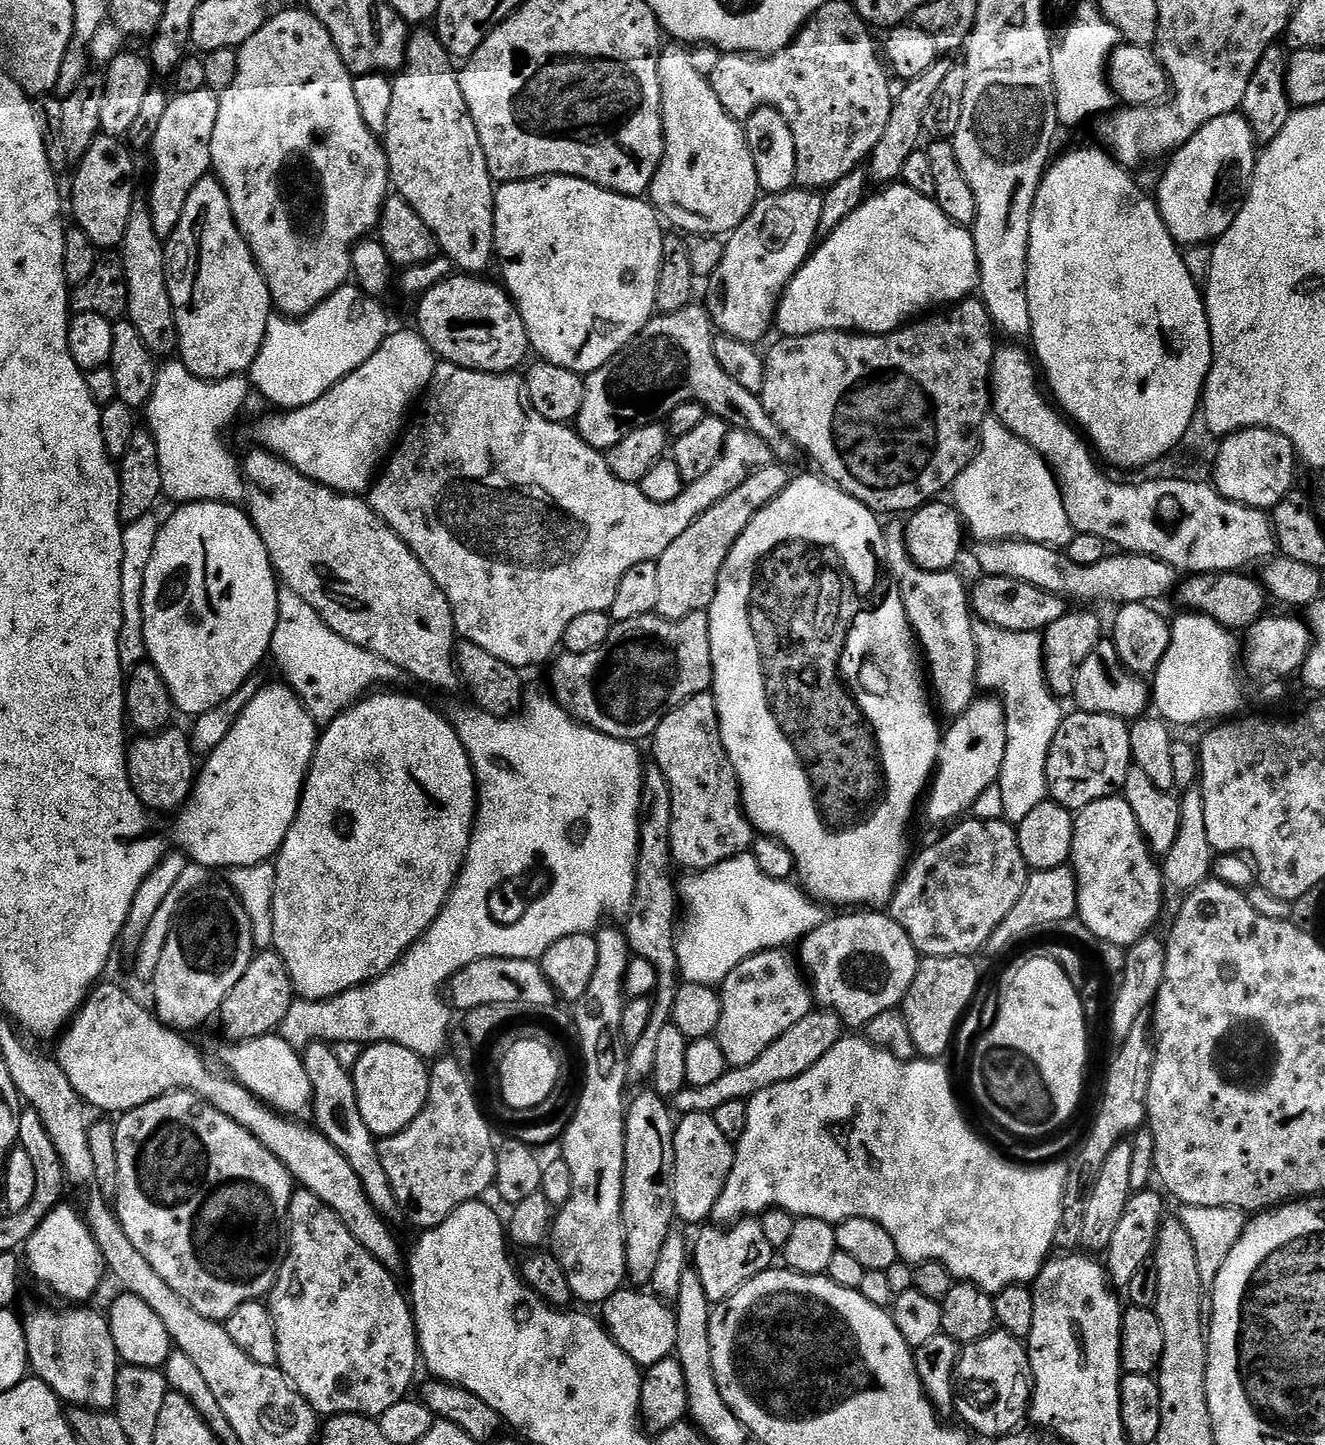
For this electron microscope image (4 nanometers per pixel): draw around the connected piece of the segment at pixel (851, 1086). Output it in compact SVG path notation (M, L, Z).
M848 1034L841 1038L830 1050L830 1054L826 1054L826 1058L822 1058L813 1068L806 1070L806 1074L790 1082L770 1086L770 1090L762 1090L748 1101L746 1134L742 1134L742 1138L735 1141L734 1166L722 1190L722 1198L718 1198L714 1206L711 1219L717 1225L731 1226L737 1220L745 1219L746 1214L763 1214L775 1208L789 1212L797 1218L818 1218L833 1226L850 1218L870 1218L878 1222L878 1226L882 1226L882 1230L886 1230L890 1238L894 1238L894 1246L898 1250L900 1260L913 1266L938 1262L946 1266L946 1270L950 1270L950 1274L957 1281L973 1284L993 1294L1015 1284L1031 1285L1053 1255L1052 1243L1055 1242L1056 1235L1061 1235L1062 1232L1062 1194L1068 1177L1067 1167L1062 1163L1048 1164L1045 1168L1019 1168L1018 1165L995 1156L964 1121L964 1116L956 1105L956 1096L952 1093L952 1080L943 1068L943 1063L927 1058L896 1060L889 1052L875 1048L868 1039L860 1037L859 1040L856 1036L859 1035Z

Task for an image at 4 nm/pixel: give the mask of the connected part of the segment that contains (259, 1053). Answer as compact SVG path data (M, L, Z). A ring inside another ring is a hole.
M278 1034L259 1036L253 1040L242 1040L231 1045L232 1049L224 1056L223 1067L238 1081L246 1090L254 1093L259 1100L263 1100L269 1108L275 1108L281 1116L289 1118L307 1117L312 1110L312 1087L310 1078L306 1078L306 1066L301 1053L289 1046Z

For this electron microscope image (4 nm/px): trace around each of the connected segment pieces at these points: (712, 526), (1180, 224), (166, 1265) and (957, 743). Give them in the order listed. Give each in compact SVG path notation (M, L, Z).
M774 462L746 478L734 494L726 494L722 502L710 506L706 514L699 516L670 547L667 548L656 564L658 570L658 606L655 615L667 620L682 620L712 607L712 600L718 590L718 578L726 562L728 552L738 542L740 535L750 526L750 522L774 498L786 490L790 475L783 463Z
M1231 112L1214 122L1206 122L1194 138L1190 138L1176 149L1171 157L1172 164L1160 182L1160 189L1154 192L1154 199L1160 205L1162 218L1167 222L1170 234L1181 246L1208 246L1219 240L1226 230L1238 218L1248 192L1252 188L1252 179L1256 173L1258 159L1258 141L1250 122L1240 112Z
M167 1092L162 1098L146 1102L146 1106L138 1106L133 1112L123 1113L116 1124L116 1145L118 1146L118 1170L116 1171L116 1182L114 1193L114 1207L116 1216L122 1222L122 1230L126 1230L126 1238L134 1242L138 1254L158 1270L162 1282L174 1290L174 1294L182 1294L198 1314L202 1314L211 1320L225 1321L242 1306L251 1300L263 1301L276 1285L276 1279L280 1273L280 1265L284 1262L286 1255L286 1237L288 1235L288 1207L290 1198L294 1191L294 1181L286 1166L250 1134L238 1122L226 1118L222 1110L214 1110L202 1098L198 1098L193 1092Z
M995 695L978 698L960 717L951 721L952 729L942 736L940 759L926 792L928 820L932 824L956 822L971 813L978 798L997 783L1006 750L1004 703Z

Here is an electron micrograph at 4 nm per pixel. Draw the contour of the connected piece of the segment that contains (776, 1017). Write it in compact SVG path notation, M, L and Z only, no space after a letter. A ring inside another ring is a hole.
M773 950L754 954L746 958L746 962L734 966L724 983L719 985L722 1014L714 1038L718 1046L722 1046L729 1068L750 1066L770 1042L778 1042L790 1026L798 1026L802 1018L814 1011L812 989L798 967L797 957L786 953Z

